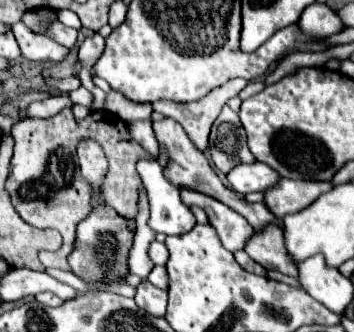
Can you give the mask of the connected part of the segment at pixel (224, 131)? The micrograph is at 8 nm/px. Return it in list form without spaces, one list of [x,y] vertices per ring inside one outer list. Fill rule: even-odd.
[[[228,105],[222,109],[222,113],[212,125],[210,153],[212,153],[214,165],[222,173],[228,173],[238,163],[256,161],[246,145],[246,131],[240,123],[240,117]]]

